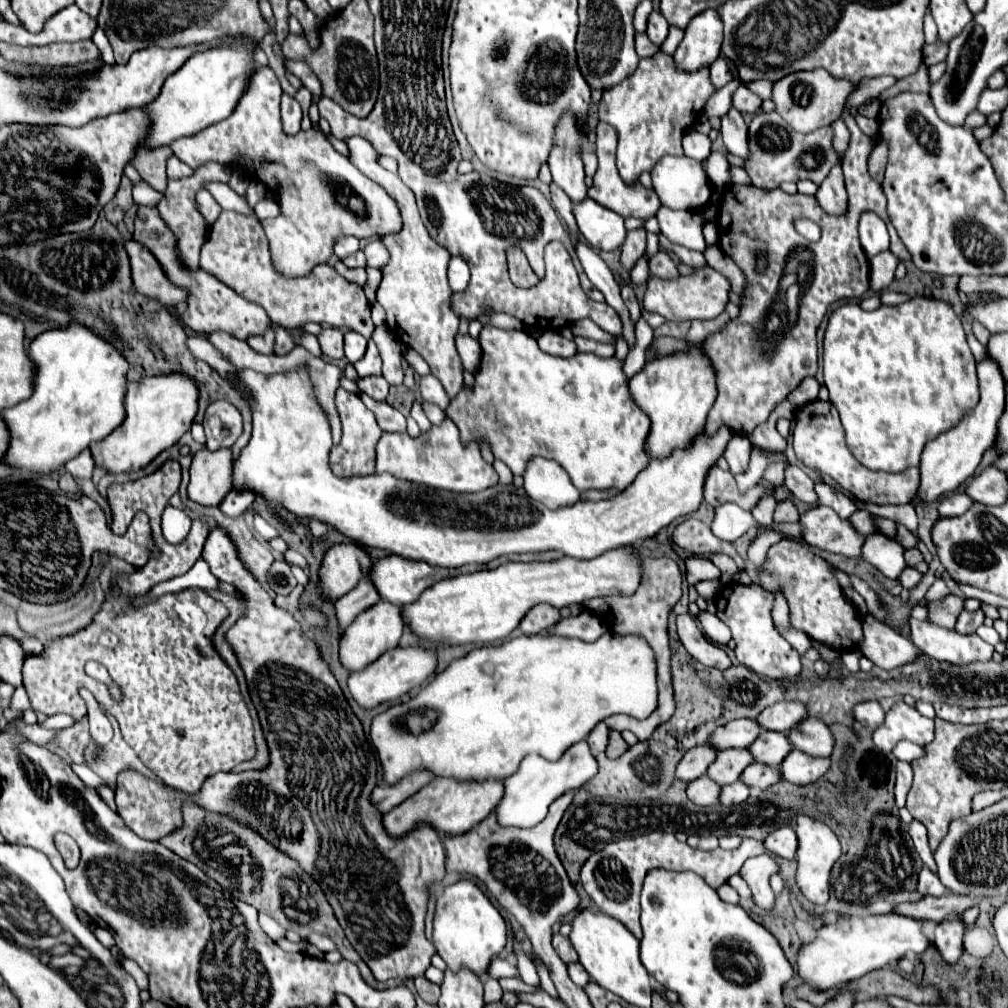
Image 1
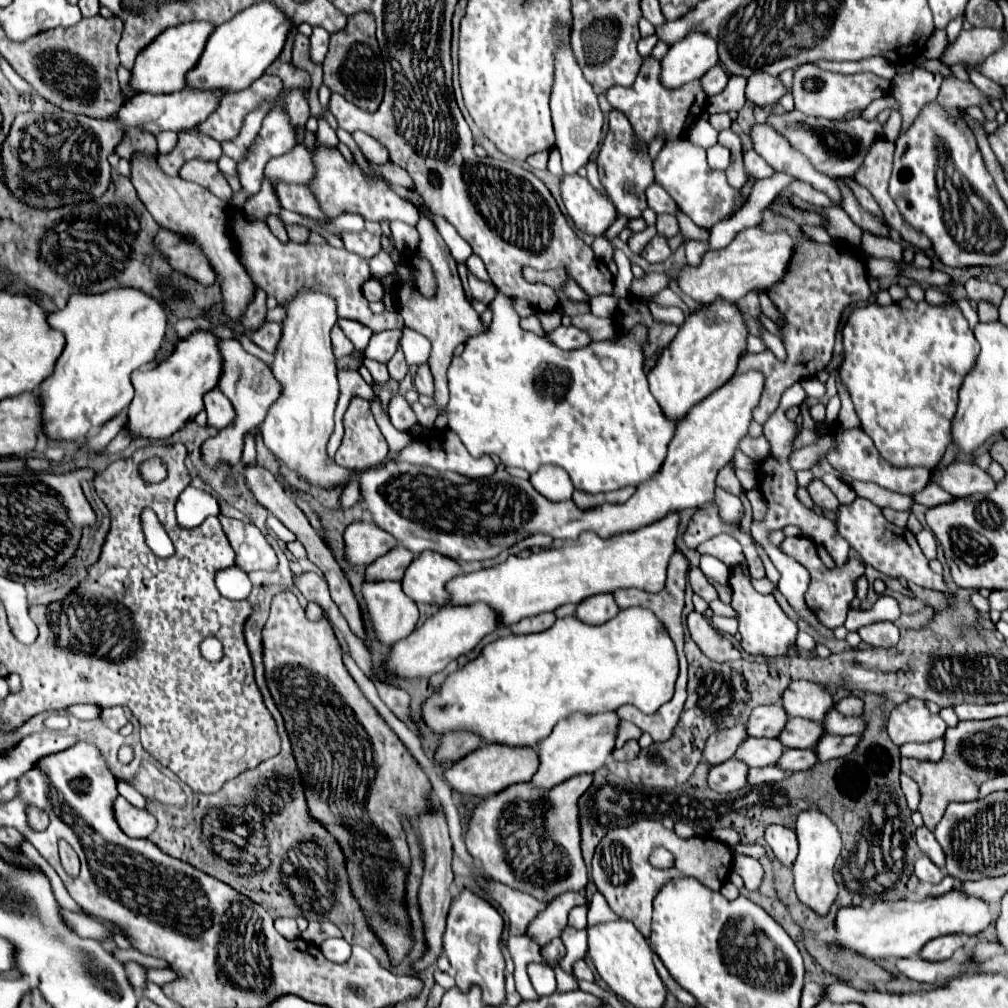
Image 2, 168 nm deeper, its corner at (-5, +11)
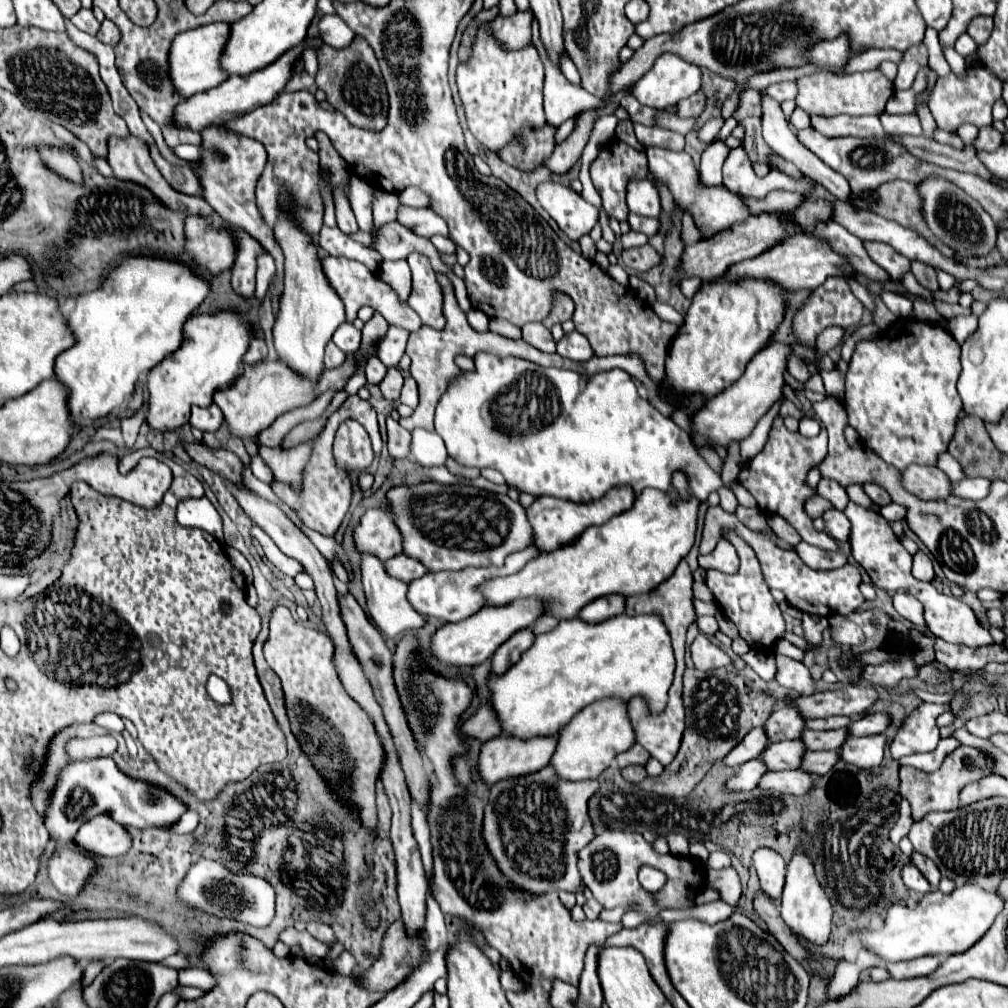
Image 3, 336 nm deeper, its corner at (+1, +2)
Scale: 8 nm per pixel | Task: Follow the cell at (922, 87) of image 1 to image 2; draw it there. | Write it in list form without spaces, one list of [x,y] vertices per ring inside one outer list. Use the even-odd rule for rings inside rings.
[[[972,28],[972,30],[962,30],[958,38],[944,50],[940,62],[946,66],[952,66],[960,60],[968,64],[976,64],[986,60],[996,48],[1002,48],[1004,44],[1004,30],[996,28]]]

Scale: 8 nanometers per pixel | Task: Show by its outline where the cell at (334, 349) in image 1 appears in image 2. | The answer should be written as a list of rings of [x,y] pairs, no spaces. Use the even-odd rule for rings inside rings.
[[[338,324],[332,328],[332,348],[334,348],[336,358],[342,358],[342,356],[354,352],[352,342],[344,336],[344,332],[342,332],[342,328]]]

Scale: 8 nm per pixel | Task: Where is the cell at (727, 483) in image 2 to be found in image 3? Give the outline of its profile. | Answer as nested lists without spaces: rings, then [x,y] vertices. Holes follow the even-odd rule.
[[[722,487],[722,489],[718,489],[718,495],[720,495],[720,507],[728,513],[734,513],[736,507],[738,507],[738,501],[736,501],[734,493],[728,487]]]

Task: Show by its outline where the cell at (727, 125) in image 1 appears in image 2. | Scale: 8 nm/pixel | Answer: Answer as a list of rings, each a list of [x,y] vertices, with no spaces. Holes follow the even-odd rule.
[[[754,124],[748,132],[748,138],[752,142],[752,148],[776,170],[796,176],[802,182],[812,184],[814,188],[820,188],[822,192],[828,192],[836,204],[840,204],[840,192],[830,176],[822,176],[800,156],[800,152],[792,150],[790,144],[774,130],[768,128],[768,124]]]

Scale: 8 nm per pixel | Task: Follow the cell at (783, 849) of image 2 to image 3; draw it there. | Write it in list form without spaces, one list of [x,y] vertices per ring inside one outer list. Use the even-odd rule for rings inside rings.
[[[762,847],[754,853],[752,863],[760,877],[760,889],[764,891],[764,895],[770,897],[770,901],[776,901],[776,897],[780,899],[784,887],[784,875],[786,875],[784,859],[776,851]]]

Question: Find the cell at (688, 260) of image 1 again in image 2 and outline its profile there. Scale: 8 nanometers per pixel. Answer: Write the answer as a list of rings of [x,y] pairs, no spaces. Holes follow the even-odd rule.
[[[668,214],[658,216],[656,228],[658,228],[658,234],[664,236],[664,238],[672,238],[672,236],[676,236],[680,232],[680,226],[678,226],[676,216],[668,216]]]

